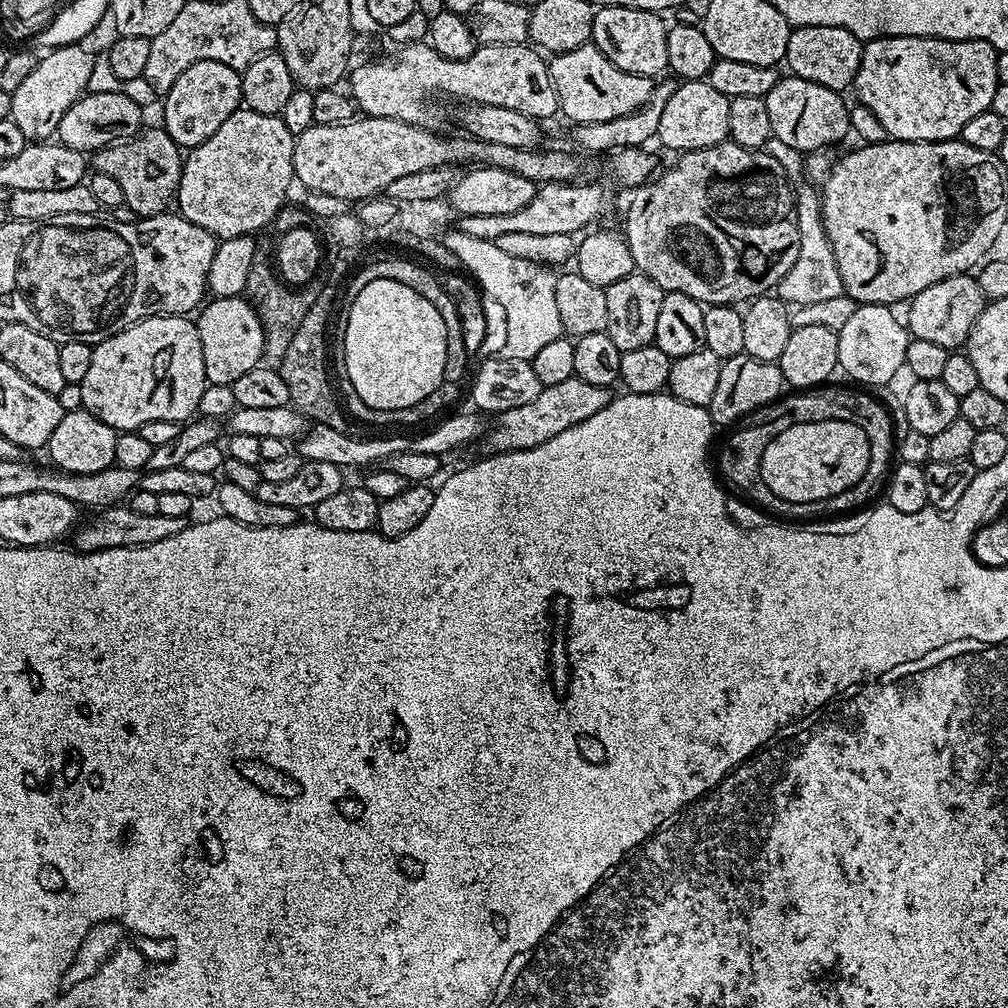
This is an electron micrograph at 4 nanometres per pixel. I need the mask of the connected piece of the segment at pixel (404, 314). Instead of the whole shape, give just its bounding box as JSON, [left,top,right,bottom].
[344,276,446,412]

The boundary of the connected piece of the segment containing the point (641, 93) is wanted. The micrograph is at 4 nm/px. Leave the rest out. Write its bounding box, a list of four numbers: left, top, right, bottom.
[548,42,653,124]

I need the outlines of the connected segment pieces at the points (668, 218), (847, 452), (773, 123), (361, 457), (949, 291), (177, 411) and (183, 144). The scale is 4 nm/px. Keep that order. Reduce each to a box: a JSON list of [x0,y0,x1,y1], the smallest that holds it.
[[622,142,799,306],[760,420,872,503],[764,74,851,154],[298,411,486,470],[906,274,985,350],[80,316,205,432],[162,61,242,150]]

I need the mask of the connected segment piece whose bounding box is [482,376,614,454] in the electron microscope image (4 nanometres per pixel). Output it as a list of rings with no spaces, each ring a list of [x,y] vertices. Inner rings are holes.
[[[577,376],[566,378],[566,382],[557,382],[555,386],[543,386],[534,402],[526,402],[526,406],[514,406],[514,410],[499,413],[495,417],[496,425],[487,429],[482,444],[492,454],[542,446],[542,442],[550,442],[554,434],[562,434],[562,430],[570,430],[570,426],[578,426],[586,422],[586,418],[598,414],[598,410],[611,402],[613,395],[612,388],[593,386],[590,382],[582,382]]]

